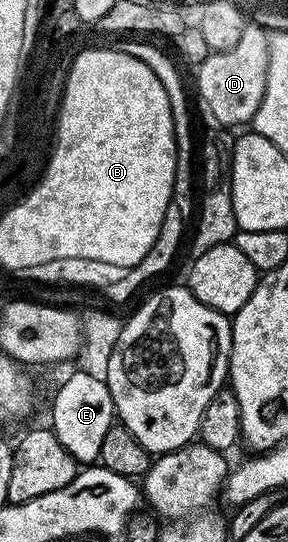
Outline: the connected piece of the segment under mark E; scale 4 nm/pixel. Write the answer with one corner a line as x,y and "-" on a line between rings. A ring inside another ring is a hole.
79,370
73,371
73,376
64,380
64,385
56,392
52,400
52,433
66,446
66,450
77,465
92,466
100,459
102,442
106,439
106,430
110,430
114,423
114,409
108,385
89,374

